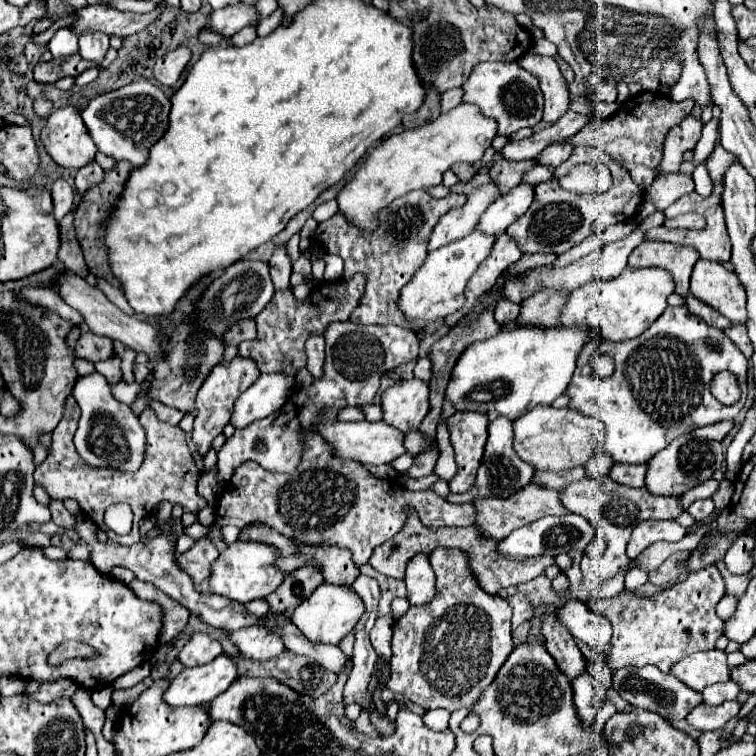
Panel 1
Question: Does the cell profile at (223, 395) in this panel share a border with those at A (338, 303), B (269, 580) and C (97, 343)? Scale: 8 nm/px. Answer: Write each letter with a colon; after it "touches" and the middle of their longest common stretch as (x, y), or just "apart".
A: touches (252, 360)
B: apart
C: apart

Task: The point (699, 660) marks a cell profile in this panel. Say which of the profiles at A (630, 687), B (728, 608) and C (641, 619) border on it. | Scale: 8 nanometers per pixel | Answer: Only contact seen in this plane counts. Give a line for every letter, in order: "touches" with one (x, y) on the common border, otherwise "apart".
A: touches (685, 683)
B: apart
C: touches (689, 655)

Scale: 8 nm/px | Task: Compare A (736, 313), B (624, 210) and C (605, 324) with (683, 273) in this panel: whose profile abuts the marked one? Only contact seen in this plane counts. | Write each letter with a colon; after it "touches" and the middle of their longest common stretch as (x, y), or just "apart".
A: touches (691, 274)
B: apart
C: touches (656, 267)

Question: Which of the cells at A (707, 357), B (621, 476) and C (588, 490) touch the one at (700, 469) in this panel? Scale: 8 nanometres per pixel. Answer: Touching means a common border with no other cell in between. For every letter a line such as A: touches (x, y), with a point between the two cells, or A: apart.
A: touches (669, 443)
B: touches (645, 475)
C: touches (659, 495)

